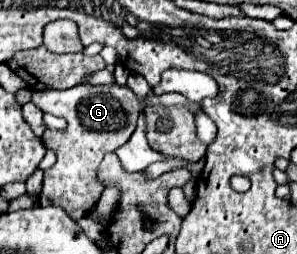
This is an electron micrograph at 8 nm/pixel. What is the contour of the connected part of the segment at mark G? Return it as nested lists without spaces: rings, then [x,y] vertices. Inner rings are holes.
[[[84,83],[62,91],[54,89],[32,91],[32,101],[42,111],[50,111],[52,115],[60,115],[68,121],[66,131],[48,131],[42,135],[44,145],[52,147],[58,159],[50,169],[44,171],[44,185],[38,203],[62,207],[74,221],[80,221],[98,203],[104,187],[96,181],[96,169],[106,153],[116,151],[130,139],[130,135],[136,129],[142,105],[164,105],[164,107],[186,105],[194,115],[198,115],[200,109],[198,103],[192,103],[178,93],[164,93],[164,95],[150,93],[146,99],[140,99],[132,89],[116,83],[96,87]]]

